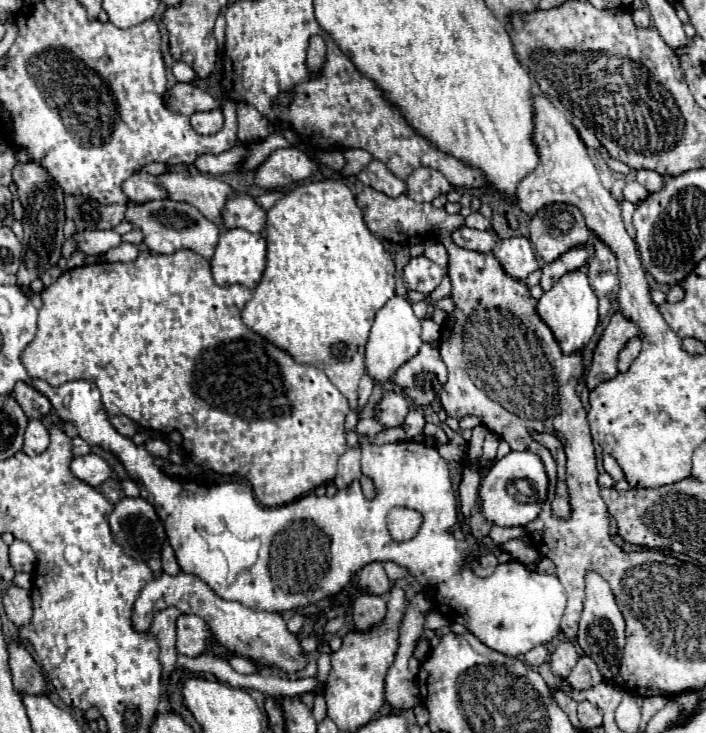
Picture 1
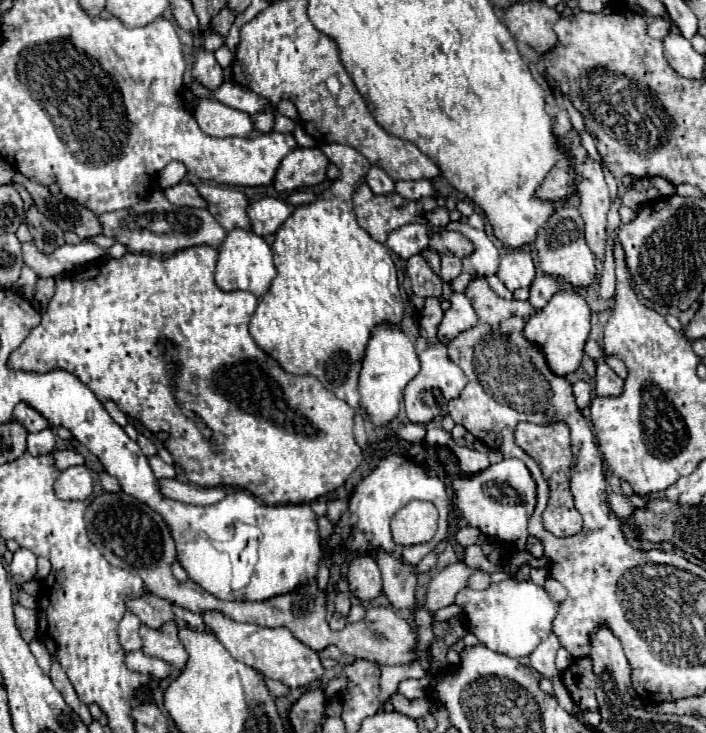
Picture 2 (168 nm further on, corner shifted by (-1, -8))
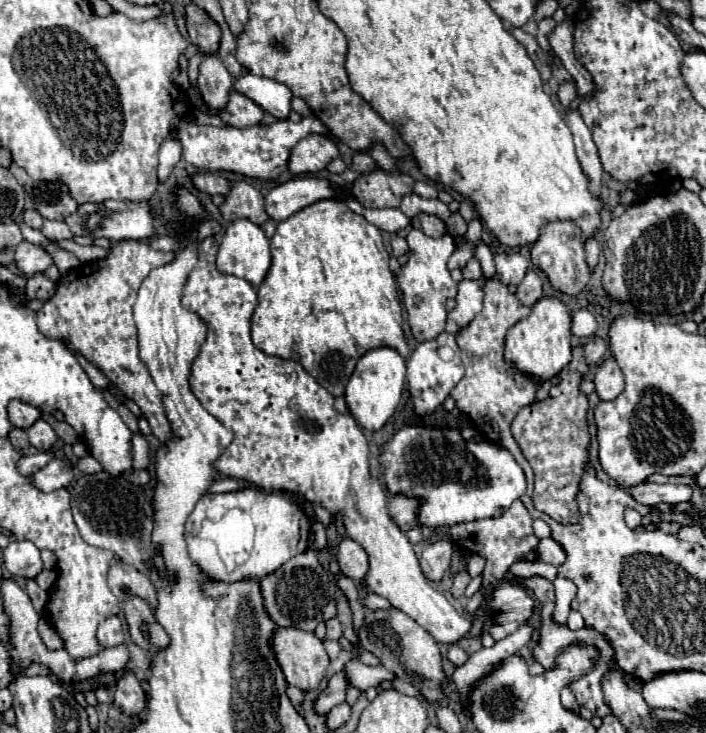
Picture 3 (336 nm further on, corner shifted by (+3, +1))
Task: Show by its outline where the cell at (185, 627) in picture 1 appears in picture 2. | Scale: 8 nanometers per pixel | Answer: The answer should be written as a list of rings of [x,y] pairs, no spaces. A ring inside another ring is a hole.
[[[167,622],[167,624],[163,624],[161,630],[151,630],[141,624],[143,652],[147,656],[157,656],[181,670],[189,660],[189,654],[179,640],[181,628],[185,628],[185,626],[177,624],[177,622]]]

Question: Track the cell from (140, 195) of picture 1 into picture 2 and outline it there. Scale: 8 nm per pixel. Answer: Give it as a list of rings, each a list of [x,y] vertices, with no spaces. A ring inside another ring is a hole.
[[[179,182],[171,188],[163,190],[165,198],[175,204],[175,206],[195,206],[195,208],[205,208],[205,200],[197,194],[197,188],[191,182]]]

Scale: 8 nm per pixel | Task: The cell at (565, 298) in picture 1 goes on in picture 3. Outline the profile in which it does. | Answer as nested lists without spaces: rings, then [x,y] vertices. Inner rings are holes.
[[[543,297],[533,305],[529,317],[507,331],[505,361],[537,381],[549,381],[571,361],[571,313],[557,297]]]

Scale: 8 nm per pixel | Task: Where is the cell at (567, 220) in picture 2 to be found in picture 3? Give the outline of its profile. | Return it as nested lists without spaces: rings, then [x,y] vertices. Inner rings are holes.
[[[569,221],[547,223],[541,229],[537,243],[531,247],[531,257],[533,257],[533,265],[539,267],[547,275],[553,289],[557,289],[561,293],[579,295],[591,279],[591,273],[589,273],[587,263],[585,263],[585,249],[583,249],[583,241],[581,241],[581,231],[579,231],[579,227],[575,227]],[[543,255],[549,255],[549,259],[551,259],[549,265],[541,265]]]

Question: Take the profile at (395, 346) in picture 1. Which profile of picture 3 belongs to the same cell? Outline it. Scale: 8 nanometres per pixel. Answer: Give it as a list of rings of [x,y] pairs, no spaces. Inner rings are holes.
[[[379,347],[379,349],[367,351],[359,359],[345,389],[347,409],[355,417],[357,425],[367,431],[379,431],[387,423],[387,419],[395,413],[401,401],[403,385],[405,385],[405,357],[401,357],[391,347]]]

